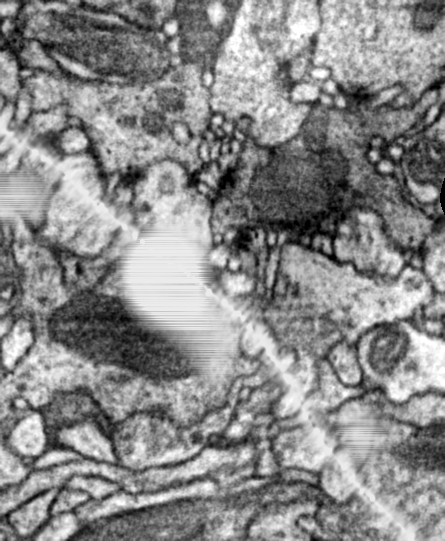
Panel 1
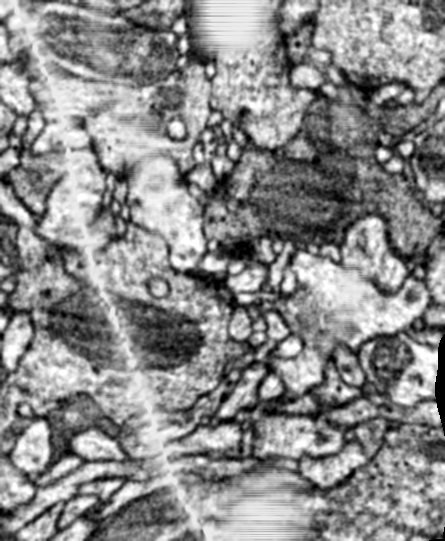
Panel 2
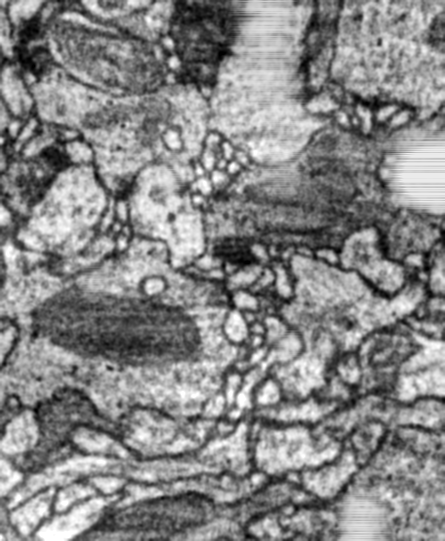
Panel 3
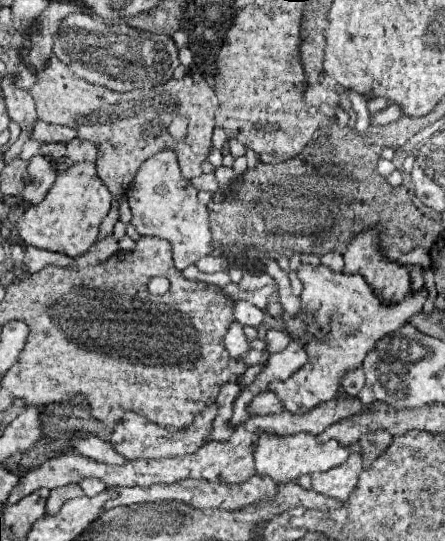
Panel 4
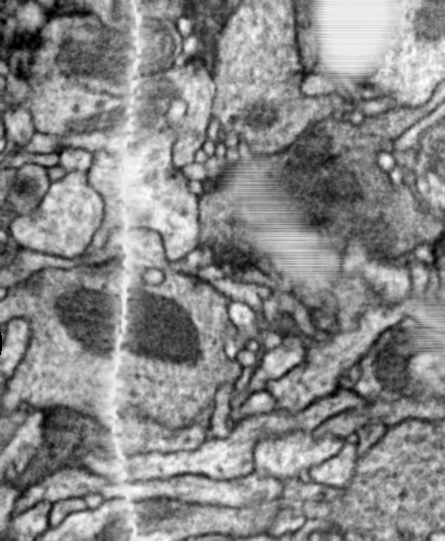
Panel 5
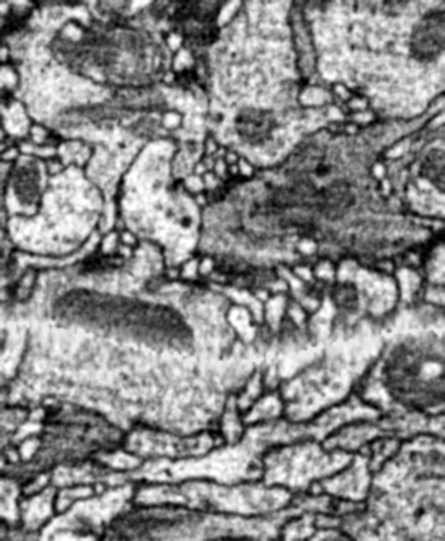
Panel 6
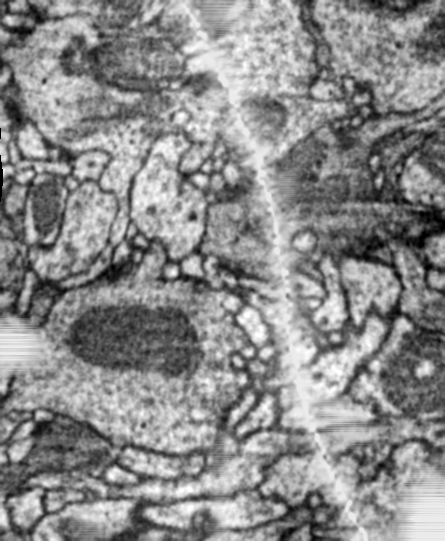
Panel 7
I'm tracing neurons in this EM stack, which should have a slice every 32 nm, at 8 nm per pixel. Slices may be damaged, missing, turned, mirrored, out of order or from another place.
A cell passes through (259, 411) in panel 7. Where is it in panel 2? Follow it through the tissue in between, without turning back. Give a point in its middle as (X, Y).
(271, 389)

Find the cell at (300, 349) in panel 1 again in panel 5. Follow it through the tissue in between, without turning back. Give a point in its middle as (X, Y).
(360, 323)

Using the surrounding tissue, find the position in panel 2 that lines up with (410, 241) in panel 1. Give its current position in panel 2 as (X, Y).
(415, 246)

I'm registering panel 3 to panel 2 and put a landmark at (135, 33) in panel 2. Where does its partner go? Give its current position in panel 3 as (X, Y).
(124, 41)

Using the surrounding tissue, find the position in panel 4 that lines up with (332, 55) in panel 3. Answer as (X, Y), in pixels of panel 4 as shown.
(325, 46)

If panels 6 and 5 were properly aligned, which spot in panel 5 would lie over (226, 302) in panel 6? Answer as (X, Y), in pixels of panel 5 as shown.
(227, 299)

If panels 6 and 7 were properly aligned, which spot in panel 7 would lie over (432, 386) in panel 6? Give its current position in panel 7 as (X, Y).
(428, 387)

